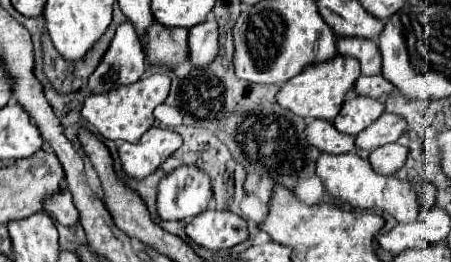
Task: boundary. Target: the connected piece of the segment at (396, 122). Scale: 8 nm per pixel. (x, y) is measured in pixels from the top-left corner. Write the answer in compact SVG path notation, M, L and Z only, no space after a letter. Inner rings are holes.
M382 114L374 124L356 136L356 146L374 150L384 144L396 142L406 132L406 120L398 114Z

